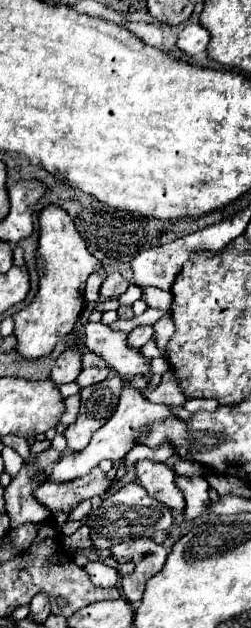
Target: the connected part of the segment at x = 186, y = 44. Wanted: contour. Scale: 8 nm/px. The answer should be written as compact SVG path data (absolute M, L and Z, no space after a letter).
M194 23L194 25L188 25L180 31L178 35L178 41L176 41L176 47L180 51L184 51L186 55L196 55L196 53L202 53L206 51L206 45L210 41L210 33L200 25L200 23Z

